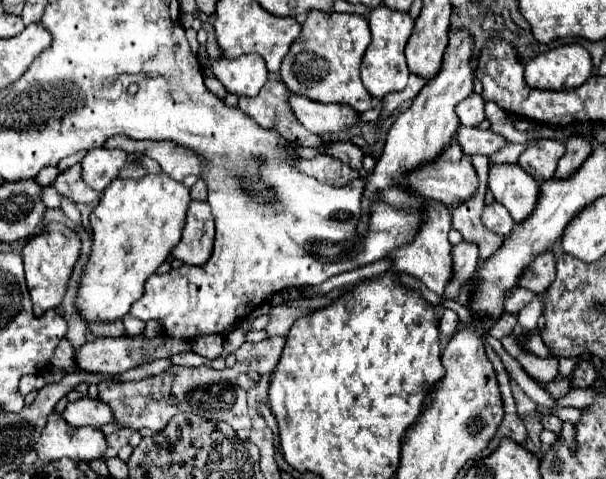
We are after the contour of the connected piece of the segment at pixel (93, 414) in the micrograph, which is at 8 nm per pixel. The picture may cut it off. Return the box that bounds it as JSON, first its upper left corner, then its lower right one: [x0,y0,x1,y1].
[62,398,116,428]

